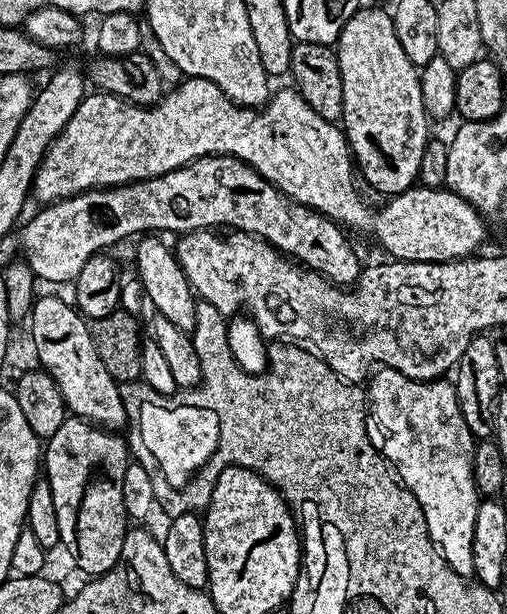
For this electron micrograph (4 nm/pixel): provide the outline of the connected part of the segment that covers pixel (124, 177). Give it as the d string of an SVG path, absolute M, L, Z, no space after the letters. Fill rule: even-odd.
M184 78L170 89L172 91L168 95L166 92L158 103L150 105L127 103L124 99L106 93L84 94L81 105L77 105L73 117L48 147L35 170L34 198L39 198L39 203L46 205L95 188L113 188L119 184L155 178L207 155L231 155L251 166L291 201L315 210L317 214L324 215L344 228L352 227L355 231L372 235L395 261L447 263L451 259L465 259L478 252L475 250L482 245L487 235L488 224L484 216L475 210L475 206L443 187L411 186L400 195L390 196L384 207L374 211L355 188L357 171L342 126L325 121L313 113L313 109L309 109L307 102L294 89L276 90L267 105L258 109L239 107L213 81L207 79Z

